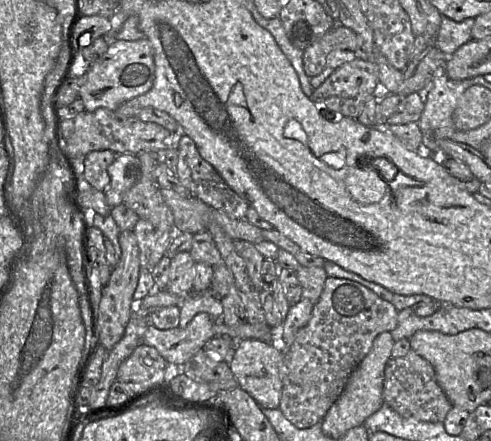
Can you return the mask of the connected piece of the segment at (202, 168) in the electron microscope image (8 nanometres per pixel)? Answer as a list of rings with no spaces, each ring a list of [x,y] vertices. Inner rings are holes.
[[[183,135],[177,142],[177,150],[177,177],[182,185],[190,190],[192,196],[215,209],[225,212],[232,218],[245,219],[246,212],[250,207],[249,204],[226,184],[210,163],[201,157],[194,141],[188,135]]]

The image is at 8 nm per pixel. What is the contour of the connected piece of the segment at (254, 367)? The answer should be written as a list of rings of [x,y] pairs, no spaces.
[[[247,339],[235,344],[229,366],[236,378],[237,386],[247,392],[260,408],[277,409],[282,391],[282,361],[283,352],[275,348],[270,342]]]

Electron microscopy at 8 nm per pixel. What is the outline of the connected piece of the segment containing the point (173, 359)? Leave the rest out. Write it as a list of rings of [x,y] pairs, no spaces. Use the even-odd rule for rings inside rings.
[[[205,312],[196,314],[185,328],[160,330],[149,324],[142,343],[154,347],[167,363],[185,364],[214,337],[214,324]]]

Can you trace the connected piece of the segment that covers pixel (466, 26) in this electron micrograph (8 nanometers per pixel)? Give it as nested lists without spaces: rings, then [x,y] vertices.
[[[441,15],[441,24],[435,39],[435,46],[446,56],[452,55],[460,46],[469,42],[474,18],[466,18],[463,21],[454,21]]]

